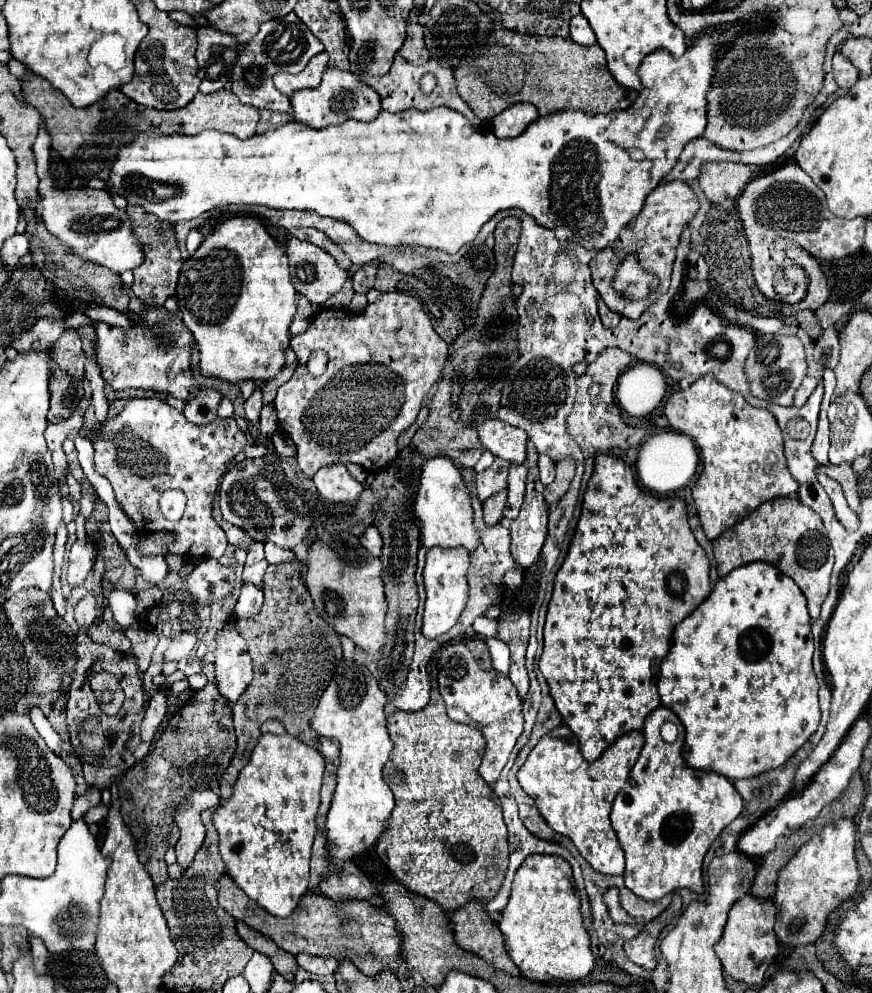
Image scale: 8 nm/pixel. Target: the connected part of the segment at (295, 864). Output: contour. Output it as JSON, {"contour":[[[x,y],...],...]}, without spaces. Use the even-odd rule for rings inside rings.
{"contour":[[[289,733],[261,735],[253,749],[251,761],[241,769],[233,785],[233,795],[225,803],[219,803],[213,811],[213,825],[219,833],[219,853],[225,861],[227,875],[241,891],[245,891],[249,899],[253,899],[275,917],[291,915],[297,901],[307,893],[309,857],[317,833],[315,815],[319,809],[323,771],[325,763],[317,749],[301,743]]]}

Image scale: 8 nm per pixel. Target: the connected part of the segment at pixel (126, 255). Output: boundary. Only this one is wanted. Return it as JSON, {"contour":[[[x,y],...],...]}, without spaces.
{"contour":[[[41,125],[37,141],[35,141],[35,161],[37,161],[37,177],[39,177],[39,197],[41,197],[41,219],[45,219],[45,227],[51,235],[61,239],[73,255],[83,261],[91,261],[95,265],[103,265],[113,273],[121,273],[125,269],[135,269],[143,261],[141,243],[131,235],[131,223],[125,211],[113,205],[113,199],[107,191],[97,191],[91,187],[57,189],[51,185],[49,173],[49,133],[45,125]]]}

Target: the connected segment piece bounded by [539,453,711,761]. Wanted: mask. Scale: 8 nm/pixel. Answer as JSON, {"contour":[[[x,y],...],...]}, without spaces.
{"contour":[[[599,453],[595,457],[595,469],[593,475],[589,479],[587,491],[583,495],[583,509],[581,509],[581,517],[569,547],[569,553],[561,565],[561,569],[555,575],[555,587],[553,587],[553,597],[547,609],[547,621],[545,621],[545,647],[543,647],[543,655],[539,659],[539,669],[549,685],[551,697],[555,701],[557,711],[561,713],[563,721],[567,723],[567,727],[577,735],[579,739],[579,747],[583,753],[583,759],[587,761],[595,761],[599,759],[599,755],[619,737],[625,735],[629,731],[641,729],[645,717],[655,711],[661,705],[659,693],[657,693],[657,679],[659,679],[659,665],[663,661],[663,657],[669,651],[669,643],[671,643],[671,633],[673,627],[677,623],[681,623],[689,613],[693,613],[711,593],[711,581],[709,581],[709,559],[705,555],[705,551],[699,547],[699,543],[695,541],[689,523],[687,523],[687,509],[685,509],[685,501],[679,497],[653,497],[651,493],[643,493],[635,481],[635,473],[633,469],[621,461],[615,459],[611,455],[603,455]]]}

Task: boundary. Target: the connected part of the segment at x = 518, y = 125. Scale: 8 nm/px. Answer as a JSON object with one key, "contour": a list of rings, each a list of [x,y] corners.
{"contour":[[[515,103],[515,105],[507,107],[505,111],[501,111],[493,119],[493,131],[495,131],[497,137],[517,137],[537,117],[539,117],[539,113],[537,113],[535,105],[531,105],[531,103]]]}

